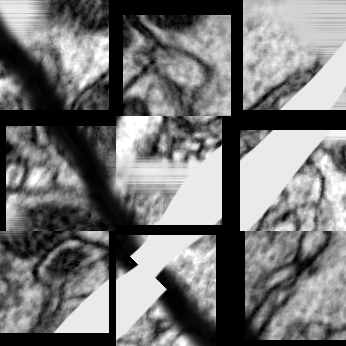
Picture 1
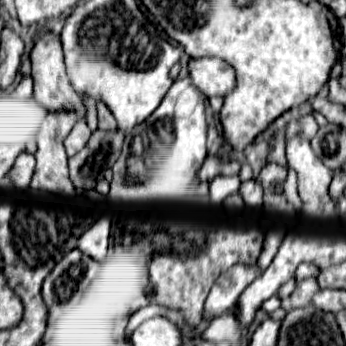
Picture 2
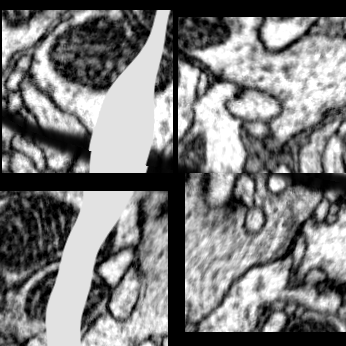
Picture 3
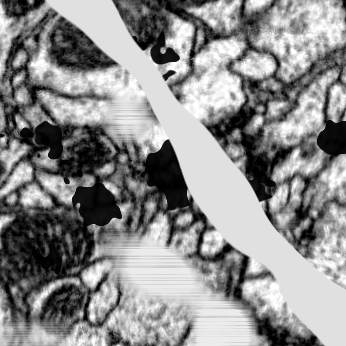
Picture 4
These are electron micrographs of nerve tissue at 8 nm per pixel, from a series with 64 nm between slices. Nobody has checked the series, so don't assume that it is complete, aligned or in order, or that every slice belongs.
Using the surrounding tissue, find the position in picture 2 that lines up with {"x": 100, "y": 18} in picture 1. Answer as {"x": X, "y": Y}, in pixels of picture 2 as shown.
{"x": 146, "y": 56}

